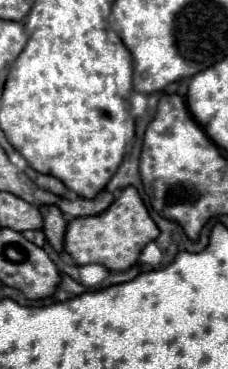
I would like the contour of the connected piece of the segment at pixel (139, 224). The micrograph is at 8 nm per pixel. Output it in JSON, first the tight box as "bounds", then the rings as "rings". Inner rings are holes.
{"bounds":[64,187,160,271],"rings":[[[126,187],[104,213],[96,217],[78,217],[68,223],[64,235],[64,251],[78,265],[98,263],[108,271],[126,271],[138,261],[144,245],[154,241],[158,233],[160,231],[148,215],[148,209],[144,207],[138,191],[134,187]]]}

